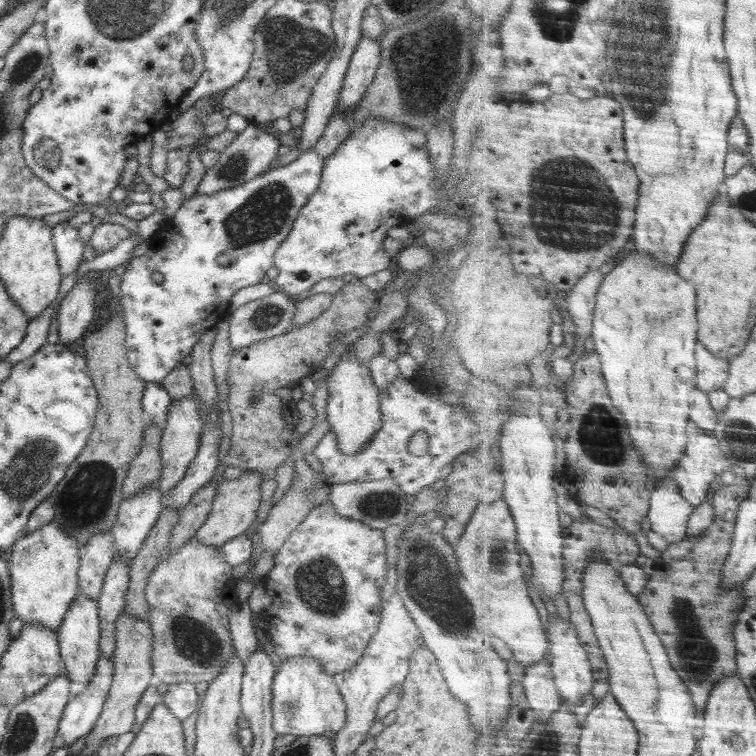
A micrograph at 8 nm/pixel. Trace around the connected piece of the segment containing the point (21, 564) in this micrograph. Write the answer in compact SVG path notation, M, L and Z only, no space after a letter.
M54 518L36 530L21 534L10 549L11 602L16 618L21 619L24 625L40 624L52 630L57 637L66 611L79 595L78 541L68 536Z

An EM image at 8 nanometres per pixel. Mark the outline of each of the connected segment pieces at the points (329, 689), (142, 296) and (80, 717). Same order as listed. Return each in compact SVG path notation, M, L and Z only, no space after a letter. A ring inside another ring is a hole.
M308 657L281 659L281 664L273 676L272 683L272 712L273 729L278 735L291 734L294 736L324 735L328 731L337 733L346 722L346 706L340 696L333 677L326 674L318 661Z
M309 149L307 152L298 156L294 162L286 164L286 166L270 167L264 174L246 181L240 186L234 188L227 188L215 192L214 194L203 195L198 191L194 192L187 199L183 200L178 212L172 216L169 220L162 224L160 229L155 233L154 240L156 240L157 246L152 246L148 249L146 254L139 257L134 257L127 266L127 271L121 276L120 288L121 295L115 302L119 307L120 312L124 312L123 321L125 324L125 347L126 358L130 368L134 369L134 372L145 383L160 383L162 379L168 376L168 373L176 368L176 366L182 363L182 360L187 357L192 350L192 347L200 340L202 334L204 334L208 328L216 328L217 324L228 317L228 307L230 306L230 299L240 288L246 288L246 286L252 286L252 284L258 284L263 282L266 271L274 266L274 255L278 250L278 247L282 244L282 241L288 236L294 220L298 217L300 210L308 202L308 199L318 190L321 183L321 172L323 169L323 162L320 160L320 156L313 149ZM159 272L163 274L163 282L154 282L152 279L152 273Z
M100 656L92 680L84 690L70 698L59 722L58 734L53 742L54 750L71 746L81 736L86 736L96 724L103 710L110 685L113 681L111 658Z

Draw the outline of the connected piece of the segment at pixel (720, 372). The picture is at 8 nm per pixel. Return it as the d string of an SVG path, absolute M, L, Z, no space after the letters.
M702 342L698 344L698 388L712 393L720 390L730 376L730 359L714 356Z

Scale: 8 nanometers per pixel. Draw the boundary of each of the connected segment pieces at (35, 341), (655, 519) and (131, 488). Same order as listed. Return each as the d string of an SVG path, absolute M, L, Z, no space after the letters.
M48 306L45 311L41 312L40 316L32 319L27 326L26 336L22 342L3 358L4 362L12 364L12 366L30 358L38 348L47 343L48 328L52 324L52 316L57 313L57 310Z
M674 478L660 482L653 492L649 520L652 530L662 535L668 542L680 542L689 537L688 523L697 508L683 495L681 486Z
M148 423L143 432L143 443L139 453L131 460L125 476L122 492L124 498L158 481L162 472L161 431L156 425Z

